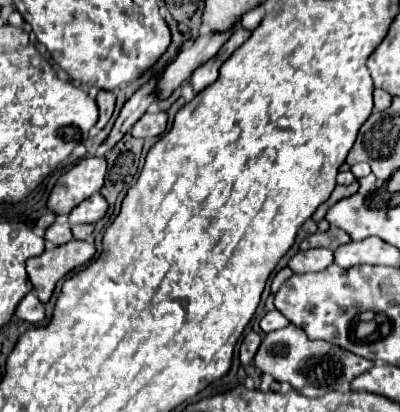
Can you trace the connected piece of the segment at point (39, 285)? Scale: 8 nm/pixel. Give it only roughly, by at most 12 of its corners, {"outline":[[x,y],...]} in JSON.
{"outline":[[71,240],[27,260],[41,302],[55,284],[95,256],[95,244]]}

